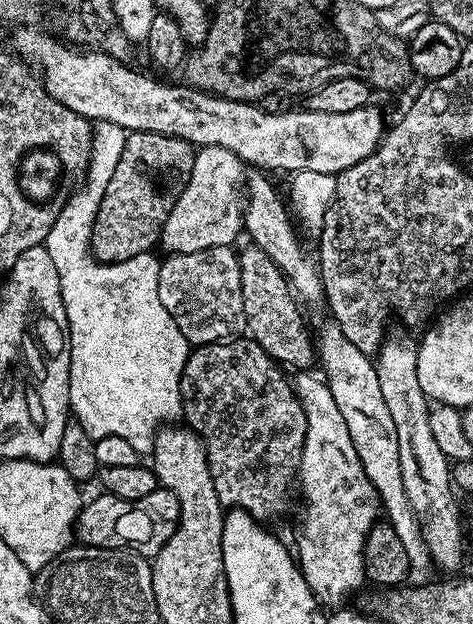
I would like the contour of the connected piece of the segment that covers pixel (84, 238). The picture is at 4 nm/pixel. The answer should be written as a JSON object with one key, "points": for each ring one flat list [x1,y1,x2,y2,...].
{"points":[[101,121,95,122,92,130,90,164,86,166,84,182,70,194,64,209,60,209,60,217,56,217,44,244,48,257,52,257,56,265,56,273,60,273,60,293,66,310,70,340,70,410,77,423,94,439,124,437,132,449,146,453,153,448,154,436,163,424,181,416,180,377,192,345,184,333,180,333,180,325,172,321,172,313,164,309,164,301,160,301,160,259,157,254,128,257,123,263,100,263,90,249,100,201,104,189,108,189,108,181,112,181,112,173,116,173,128,134,120,125]]}

